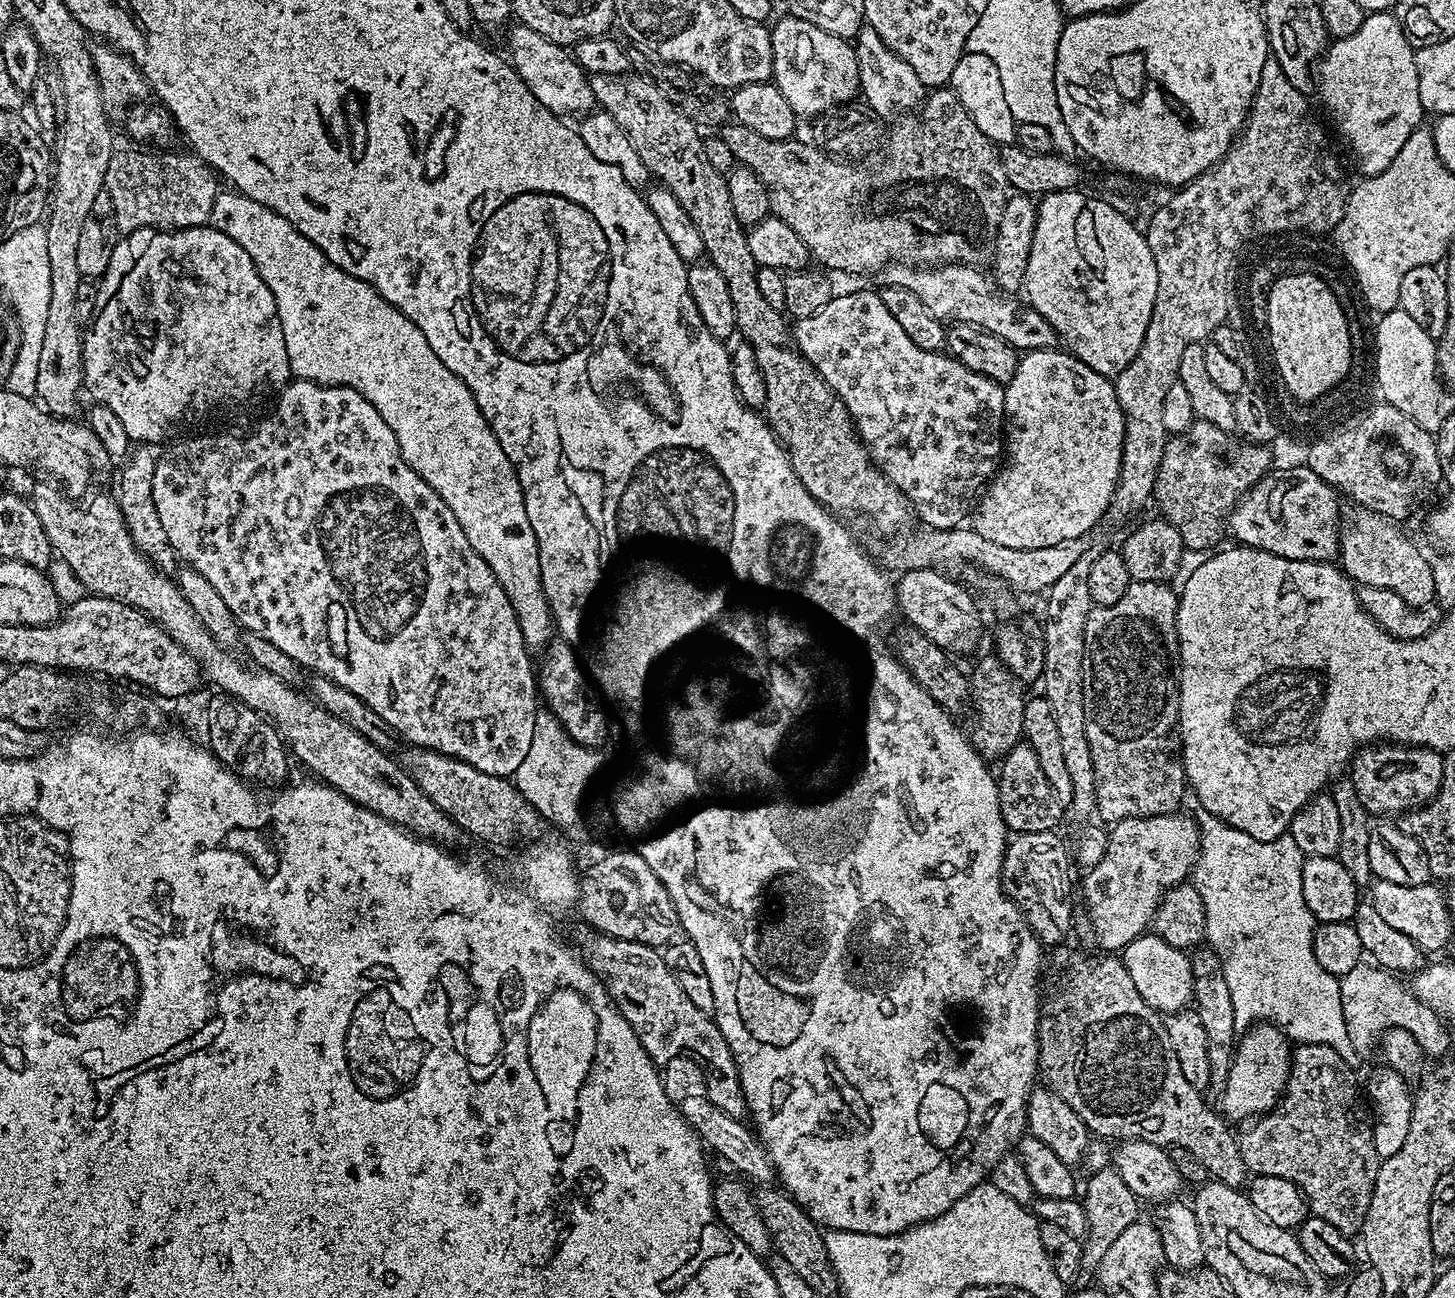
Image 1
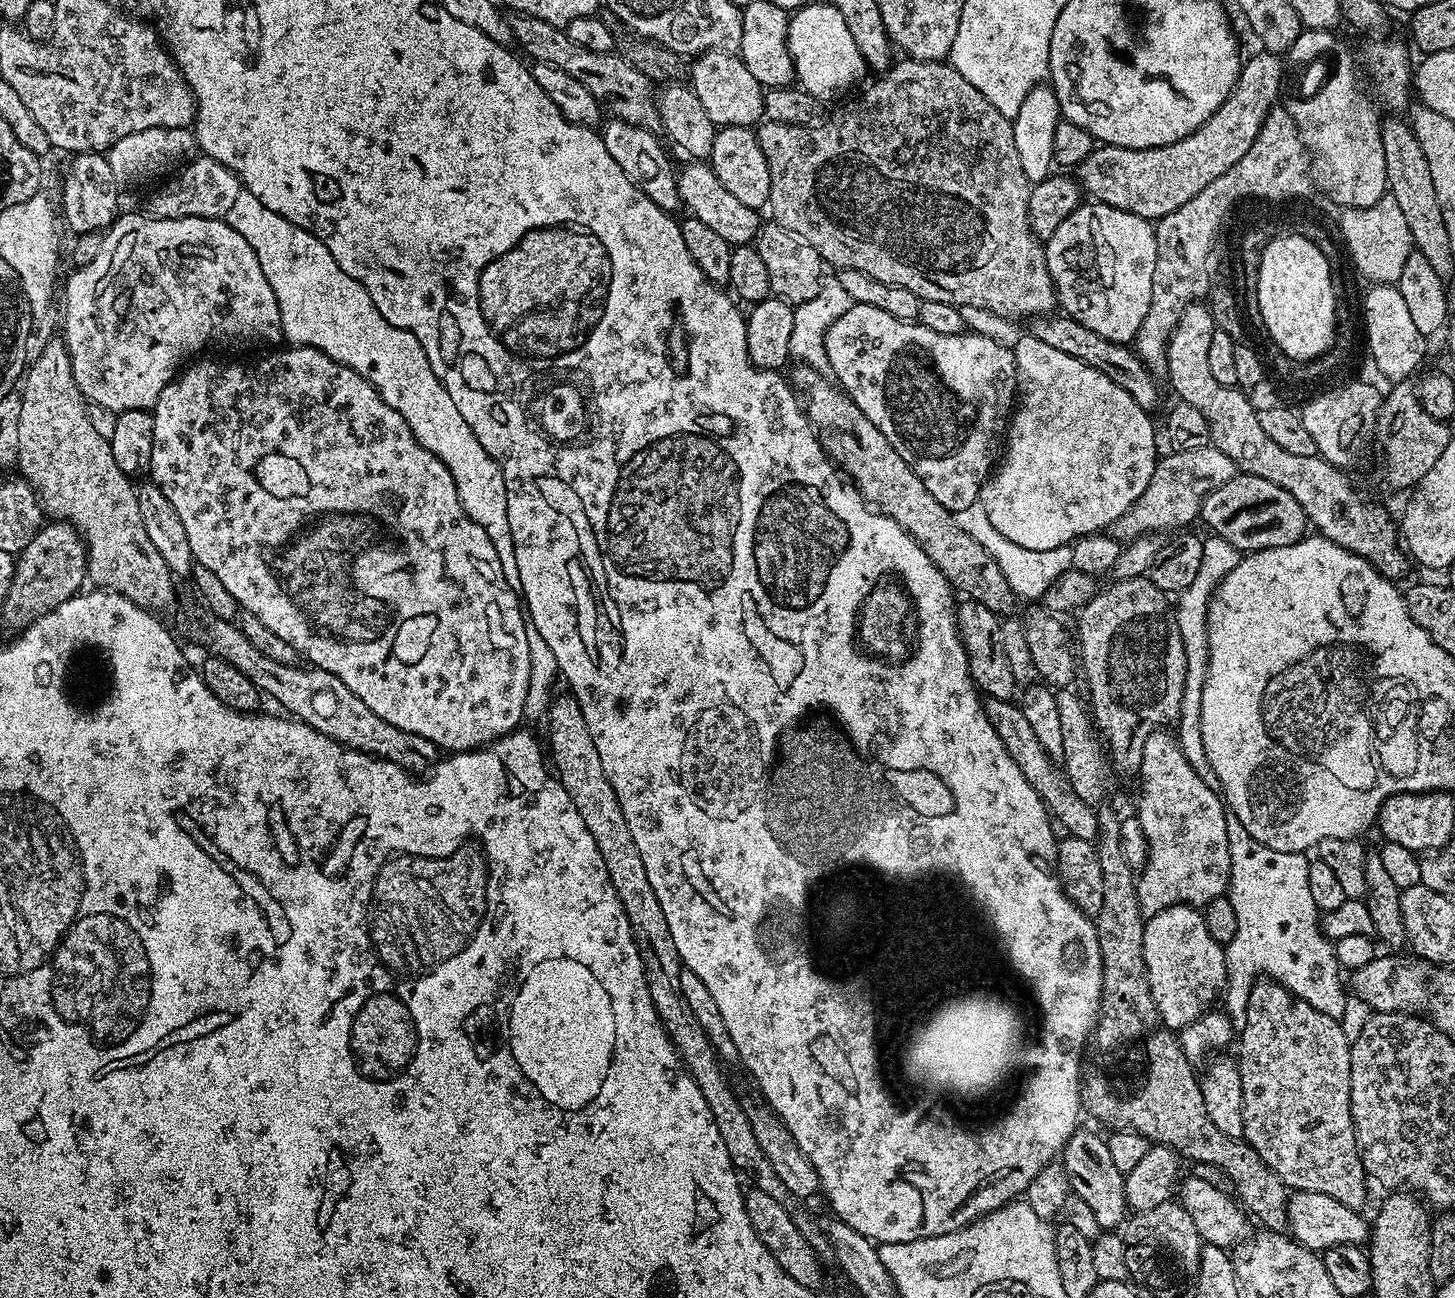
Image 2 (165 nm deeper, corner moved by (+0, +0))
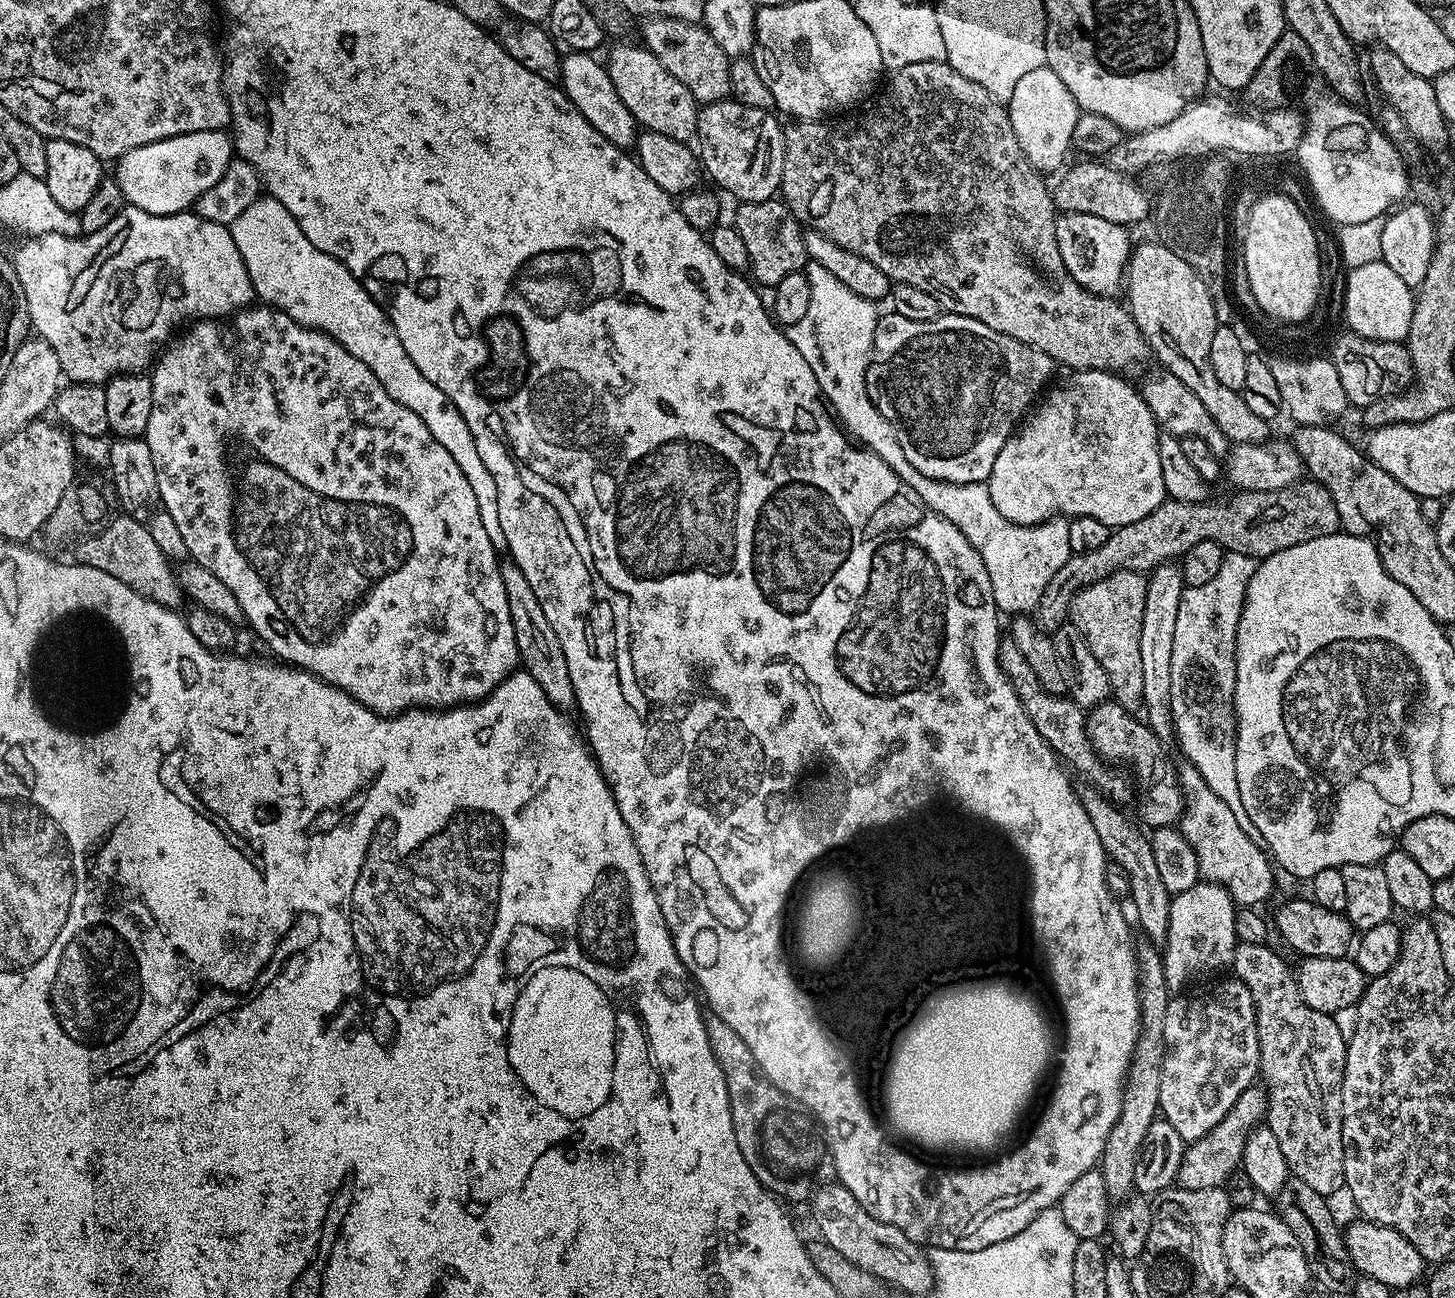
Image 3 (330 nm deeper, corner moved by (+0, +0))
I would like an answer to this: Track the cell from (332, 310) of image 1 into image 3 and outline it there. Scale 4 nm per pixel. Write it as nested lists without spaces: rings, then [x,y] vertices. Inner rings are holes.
[[[267,194],[250,202],[230,227],[236,255],[242,258],[244,271],[250,274],[256,296],[264,299],[261,301],[265,305],[294,318],[294,322],[334,338],[334,342],[350,350],[358,362],[366,362],[366,366],[374,370],[374,378],[382,382],[390,398],[406,406],[406,410],[414,410],[414,414],[426,422],[426,430],[438,438],[450,458],[458,462],[462,474],[466,474],[466,482],[470,482],[470,490],[474,490],[474,499],[478,501],[482,526],[486,526],[486,534],[490,534],[490,542],[498,550],[507,549],[508,543],[498,522],[498,486],[494,486],[494,477],[490,470],[486,470],[478,446],[474,446],[466,418],[462,418],[458,406],[454,406],[454,402],[450,402],[450,398],[446,398],[446,394],[442,394],[442,390],[438,390],[438,386],[434,386],[434,382],[410,362],[410,354],[402,350],[402,342],[388,321],[387,312],[370,298],[358,278],[354,278],[342,262],[318,250],[318,246],[302,234],[302,226],[298,226],[294,214]]]

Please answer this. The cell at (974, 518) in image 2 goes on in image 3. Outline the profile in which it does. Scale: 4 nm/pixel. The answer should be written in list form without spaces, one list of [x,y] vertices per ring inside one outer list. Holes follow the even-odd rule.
[[[808,262],[802,271],[810,282],[810,306],[806,315],[798,322],[787,325],[788,341],[806,358],[806,366],[814,370],[814,378],[820,387],[820,395],[824,397],[829,409],[834,413],[845,432],[855,443],[868,448],[934,514],[946,518],[978,550],[982,558],[982,566],[986,566],[986,574],[990,574],[990,590],[994,594],[994,602],[1001,613],[1032,614],[1039,609],[1040,599],[1050,586],[1050,578],[1066,566],[1073,553],[1070,550],[1070,526],[1065,517],[1053,516],[1040,524],[1015,524],[1002,514],[998,514],[998,506],[990,498],[987,483],[983,484],[951,484],[941,480],[926,478],[906,458],[902,446],[898,446],[898,434],[894,434],[894,426],[882,418],[878,406],[870,398],[866,390],[866,370],[868,360],[872,356],[874,330],[878,319],[877,305],[873,301],[854,294],[830,270],[822,270],[822,266]]]

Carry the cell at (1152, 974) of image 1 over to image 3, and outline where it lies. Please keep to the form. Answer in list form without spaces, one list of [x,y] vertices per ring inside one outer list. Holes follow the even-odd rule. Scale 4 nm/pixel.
[[[1202,880],[1173,897],[1170,908],[1170,930],[1162,959],[1169,991],[1180,992],[1208,978],[1233,962],[1236,938],[1237,907],[1232,896],[1220,884]]]

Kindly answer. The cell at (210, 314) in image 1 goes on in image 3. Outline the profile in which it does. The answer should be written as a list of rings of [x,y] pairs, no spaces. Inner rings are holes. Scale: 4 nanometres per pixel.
[[[125,206],[118,215],[110,218],[110,222],[106,222],[106,226],[102,226],[102,230],[94,230],[79,236],[42,234],[41,236],[21,239],[19,241],[21,244],[17,246],[16,253],[11,253],[10,259],[18,278],[22,282],[22,290],[26,294],[26,306],[28,307],[28,319],[31,327],[34,329],[35,335],[46,341],[54,350],[54,354],[58,354],[61,373],[73,384],[99,384],[103,386],[114,376],[143,373],[157,359],[158,353],[169,343],[170,337],[181,327],[179,324],[183,320],[199,322],[201,320],[226,318],[253,303],[256,291],[250,282],[250,274],[244,271],[242,258],[236,255],[236,247],[231,238],[232,230],[229,225],[210,222],[196,215],[195,211],[192,210],[170,214],[169,216],[159,216],[158,214],[146,213],[142,209]]]

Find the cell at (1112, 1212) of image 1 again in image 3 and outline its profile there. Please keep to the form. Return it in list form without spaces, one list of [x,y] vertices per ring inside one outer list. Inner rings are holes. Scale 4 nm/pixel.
[[[1263,1087],[1248,1088],[1234,1102],[1230,1114],[1210,1130],[1210,1134],[1201,1140],[1193,1140],[1185,1147],[1181,1166],[1177,1171],[1175,1183],[1186,1190],[1210,1190],[1211,1188],[1224,1188],[1232,1175],[1237,1175],[1238,1169],[1244,1163],[1246,1138],[1252,1129],[1257,1127],[1268,1115],[1268,1094]]]

